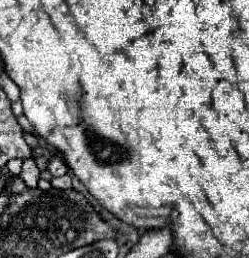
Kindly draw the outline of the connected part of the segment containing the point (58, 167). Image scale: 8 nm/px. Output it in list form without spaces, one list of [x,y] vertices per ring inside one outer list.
[[[52,156],[50,158],[50,162],[48,162],[48,170],[50,170],[50,174],[52,176],[64,176],[66,172],[68,172],[68,168],[66,168],[66,164],[62,162],[62,158],[60,156]]]

